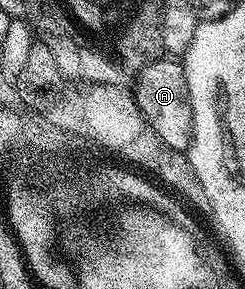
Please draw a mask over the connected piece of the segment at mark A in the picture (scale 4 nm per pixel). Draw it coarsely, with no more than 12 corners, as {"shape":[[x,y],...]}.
{"shape":[[161,58],[132,95],[164,146],[189,153],[194,124],[186,71]]}

